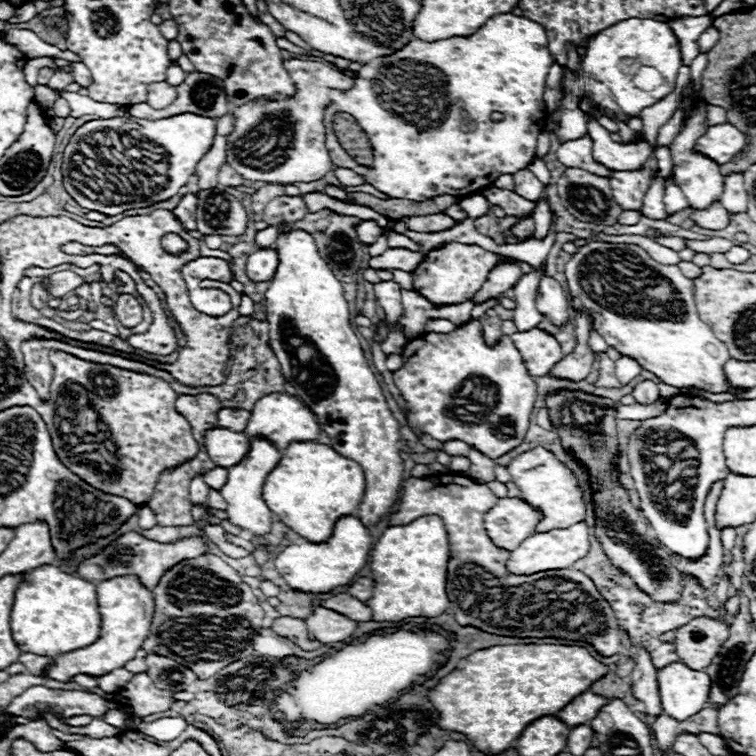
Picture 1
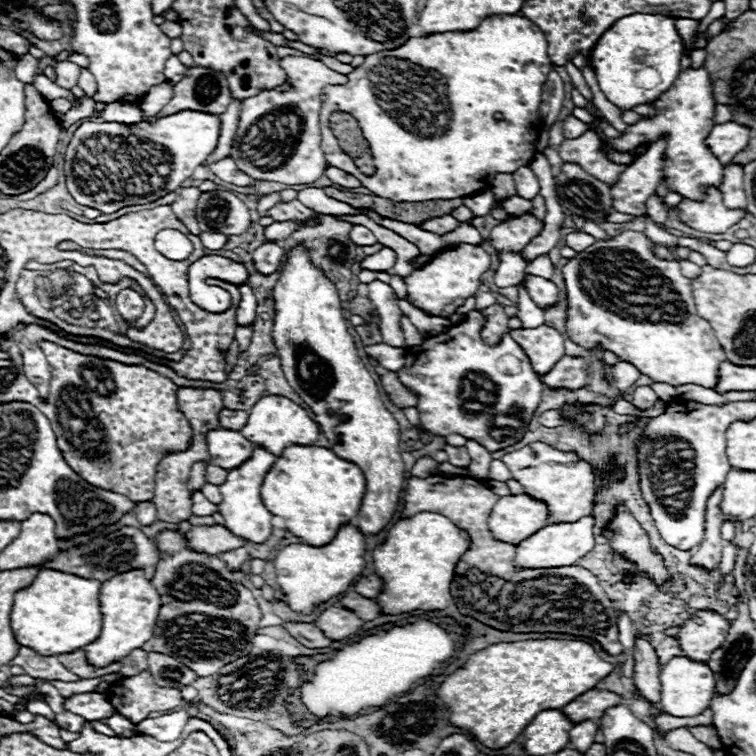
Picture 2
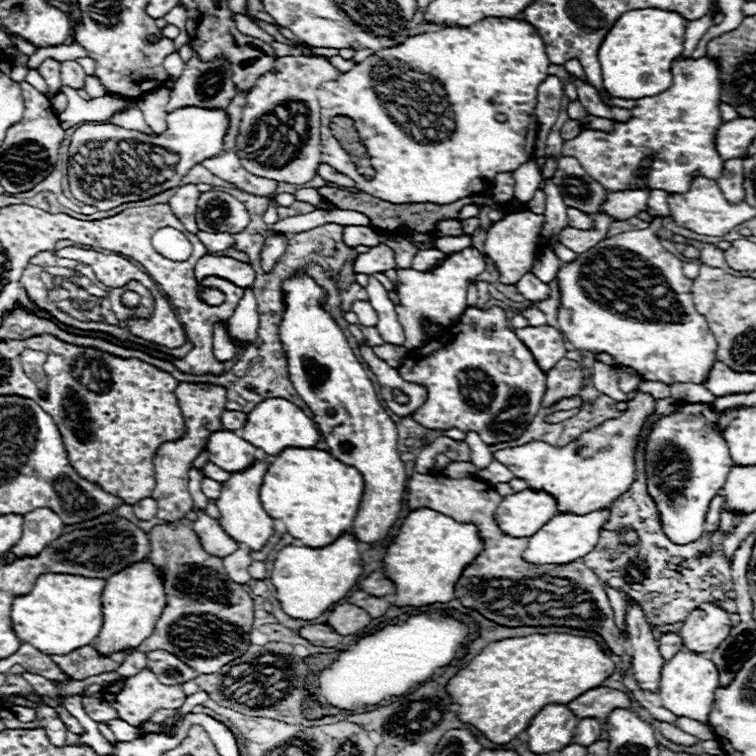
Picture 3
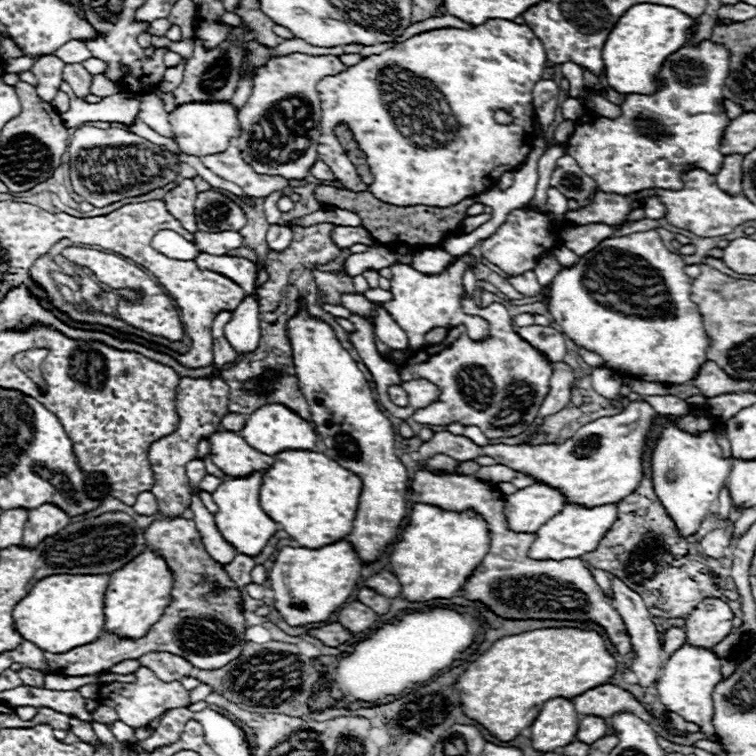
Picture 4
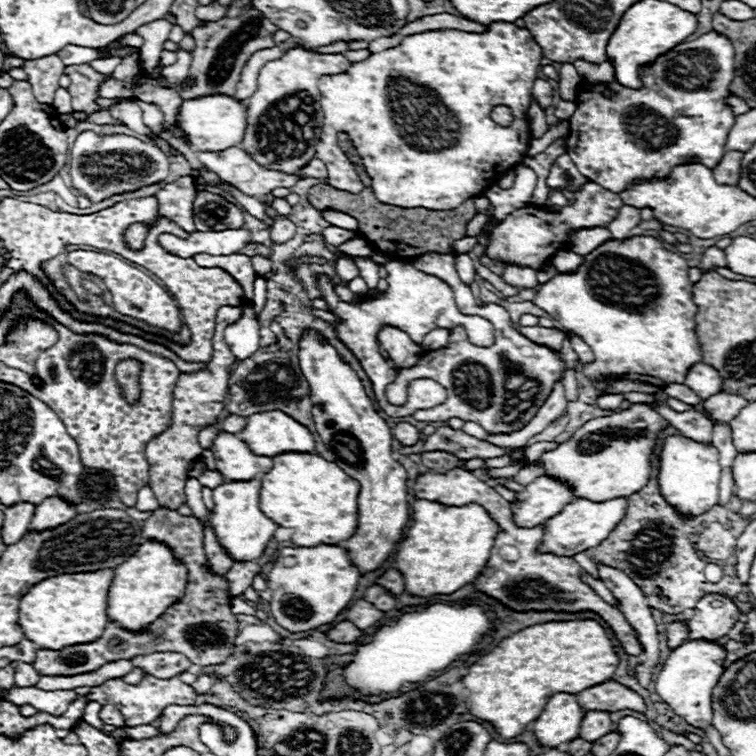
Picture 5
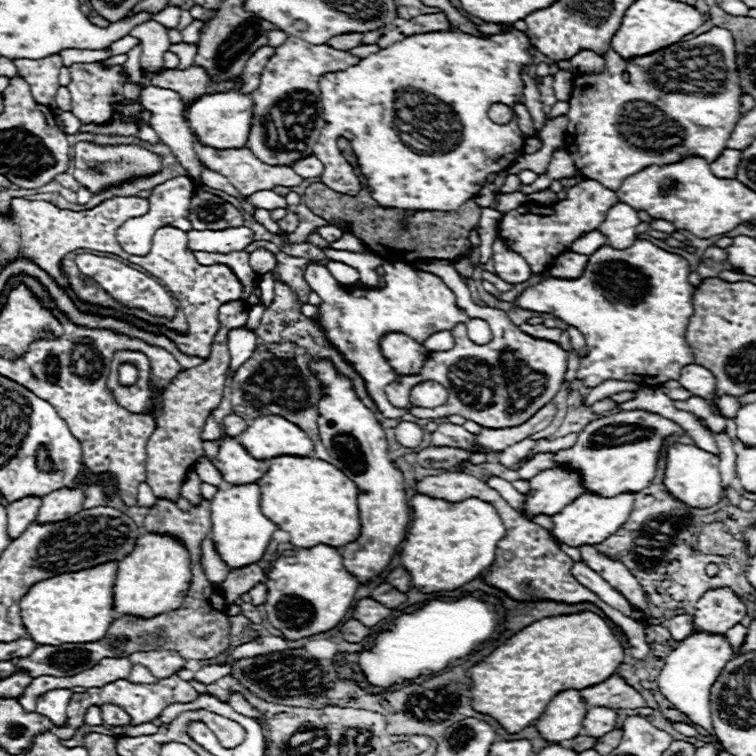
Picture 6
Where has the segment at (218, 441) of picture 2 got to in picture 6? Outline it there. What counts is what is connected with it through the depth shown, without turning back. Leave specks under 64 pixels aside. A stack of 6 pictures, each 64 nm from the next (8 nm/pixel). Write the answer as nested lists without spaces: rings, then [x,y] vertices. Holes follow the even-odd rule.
[[[220,438],[220,450],[214,466],[220,470],[222,478],[228,484],[258,482],[270,468],[270,460],[252,458],[236,438]]]

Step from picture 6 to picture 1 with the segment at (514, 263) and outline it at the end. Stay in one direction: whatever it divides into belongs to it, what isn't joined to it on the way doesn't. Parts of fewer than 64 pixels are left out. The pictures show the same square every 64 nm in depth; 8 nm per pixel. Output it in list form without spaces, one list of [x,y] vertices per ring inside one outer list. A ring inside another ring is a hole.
[[[544,276],[538,284],[536,294],[536,308],[540,314],[550,318],[554,324],[562,326],[568,320],[566,314],[566,290],[560,286],[558,280]]]

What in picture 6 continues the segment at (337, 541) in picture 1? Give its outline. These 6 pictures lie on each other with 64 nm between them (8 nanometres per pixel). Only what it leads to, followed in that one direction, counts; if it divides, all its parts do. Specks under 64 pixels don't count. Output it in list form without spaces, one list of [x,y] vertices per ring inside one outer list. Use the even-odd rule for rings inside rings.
[[[318,544],[314,548],[284,550],[268,572],[266,588],[266,618],[286,640],[298,640],[338,626],[354,604],[358,580],[344,568],[342,556],[336,548]]]

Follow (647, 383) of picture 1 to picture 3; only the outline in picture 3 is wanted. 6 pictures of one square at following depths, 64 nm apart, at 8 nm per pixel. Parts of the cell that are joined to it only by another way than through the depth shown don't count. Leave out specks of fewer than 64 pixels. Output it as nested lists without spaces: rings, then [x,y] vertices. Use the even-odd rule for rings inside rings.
[[[636,392],[628,402],[628,410],[622,418],[606,420],[600,428],[584,432],[576,442],[564,448],[550,446],[546,442],[530,442],[516,448],[498,450],[494,458],[510,468],[516,478],[522,478],[532,490],[554,496],[558,512],[588,514],[608,506],[616,494],[622,494],[634,482],[634,446],[636,438],[646,422],[646,416],[654,412],[654,398],[646,392]]]

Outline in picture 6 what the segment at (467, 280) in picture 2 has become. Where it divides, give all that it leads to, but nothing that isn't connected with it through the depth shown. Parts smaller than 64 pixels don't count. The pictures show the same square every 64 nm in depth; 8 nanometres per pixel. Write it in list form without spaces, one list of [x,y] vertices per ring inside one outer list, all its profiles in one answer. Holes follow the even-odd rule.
[[[385,262],[382,265],[385,274],[383,276],[386,286],[384,288],[338,288],[338,282],[332,278],[332,274],[318,266],[310,264],[306,268],[306,282],[312,286],[316,294],[322,296],[320,318],[316,318],[322,328],[326,330],[326,336],[330,342],[344,354],[344,358],[360,372],[360,376],[366,382],[368,394],[376,402],[378,410],[386,418],[400,418],[408,410],[396,408],[388,402],[384,388],[386,384],[394,382],[396,373],[387,363],[381,347],[378,346],[380,338],[390,332],[398,330],[408,336],[412,336],[416,342],[424,342],[430,334],[440,330],[452,330],[456,324],[468,326],[468,336],[476,344],[488,344],[492,340],[492,332],[488,324],[482,319],[468,318],[458,306],[454,292],[448,290],[448,286],[434,274],[414,270],[410,264],[404,262]],[[434,381],[420,383],[412,389],[410,402],[425,408],[442,405],[446,402],[446,388]]]

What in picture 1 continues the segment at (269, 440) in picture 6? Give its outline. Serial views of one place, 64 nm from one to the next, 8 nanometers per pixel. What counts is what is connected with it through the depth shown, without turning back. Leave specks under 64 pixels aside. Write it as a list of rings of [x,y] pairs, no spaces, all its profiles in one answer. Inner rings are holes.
[[[268,394],[264,398],[260,398],[254,408],[252,408],[252,418],[248,422],[246,428],[248,436],[254,434],[264,434],[264,438],[272,438],[272,442],[276,442],[278,450],[284,450],[284,446],[288,446],[288,442],[296,442],[300,438],[306,440],[316,440],[320,434],[320,424],[316,420],[316,414],[294,394]]]

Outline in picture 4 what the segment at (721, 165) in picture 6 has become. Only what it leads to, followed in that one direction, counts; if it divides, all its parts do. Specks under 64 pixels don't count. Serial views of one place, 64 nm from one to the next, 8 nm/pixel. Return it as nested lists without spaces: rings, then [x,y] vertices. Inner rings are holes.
[[[740,154],[724,156],[724,164],[716,174],[716,182],[726,194],[742,194],[742,156]]]

